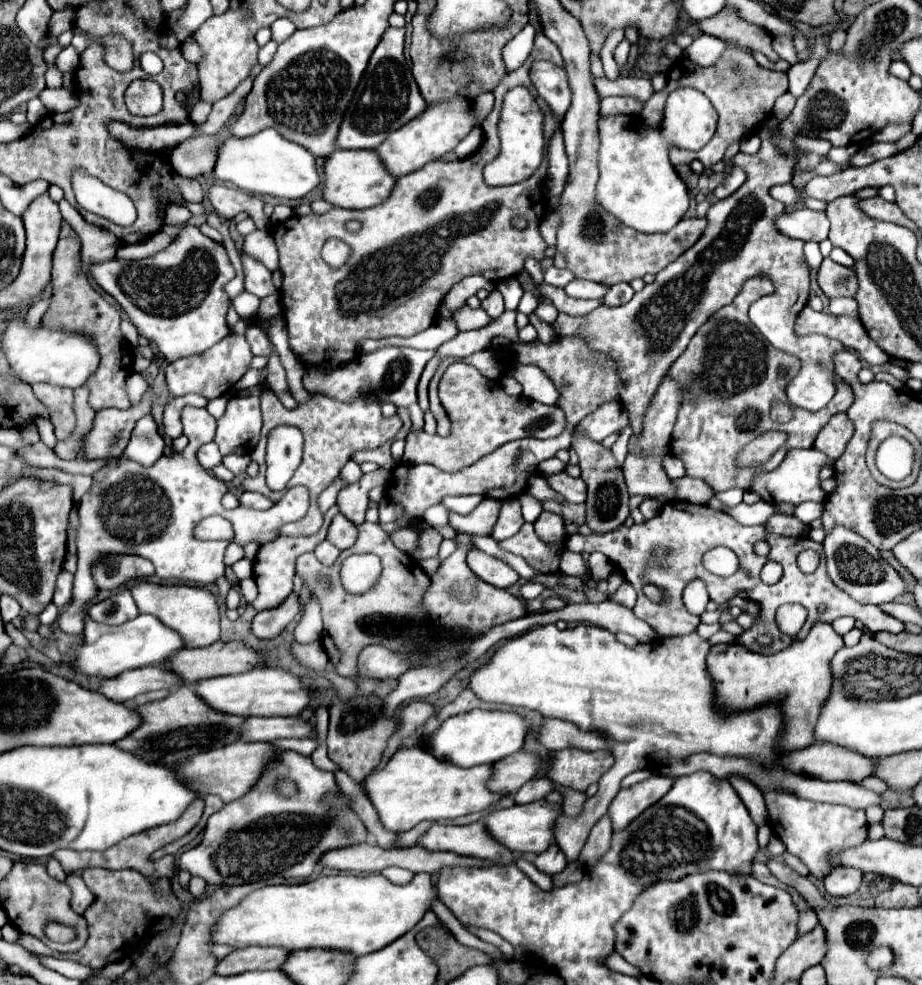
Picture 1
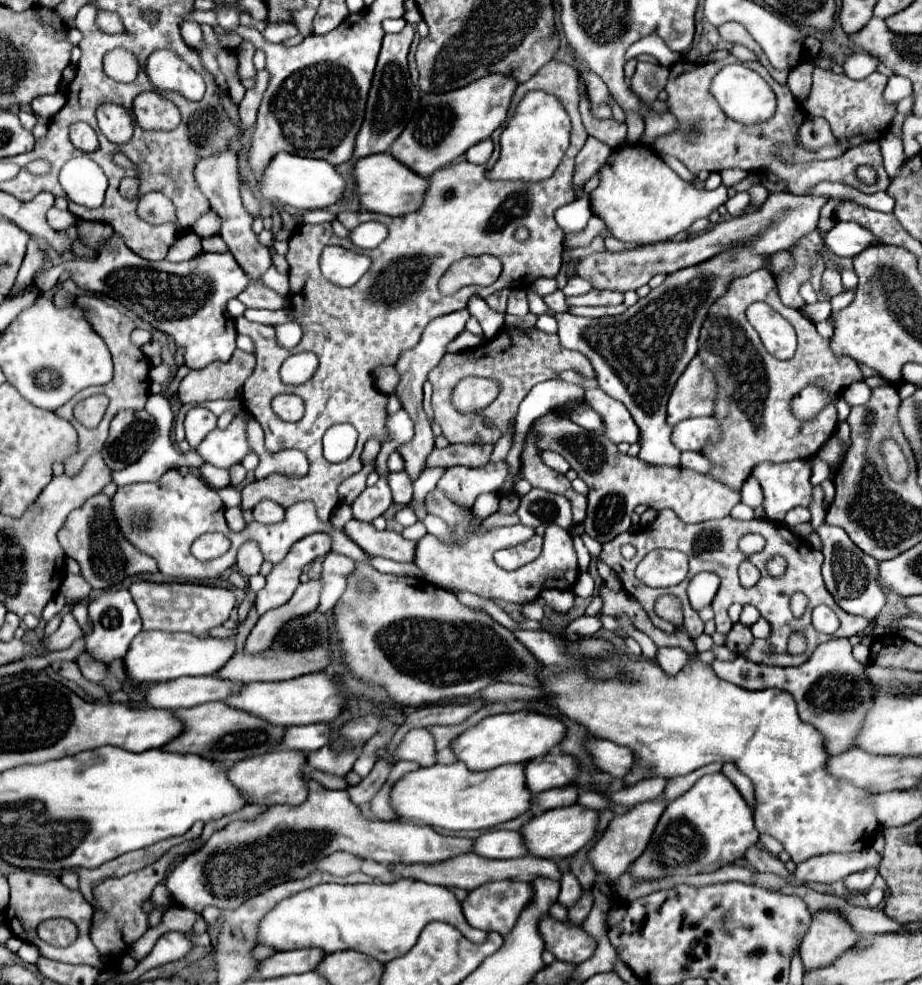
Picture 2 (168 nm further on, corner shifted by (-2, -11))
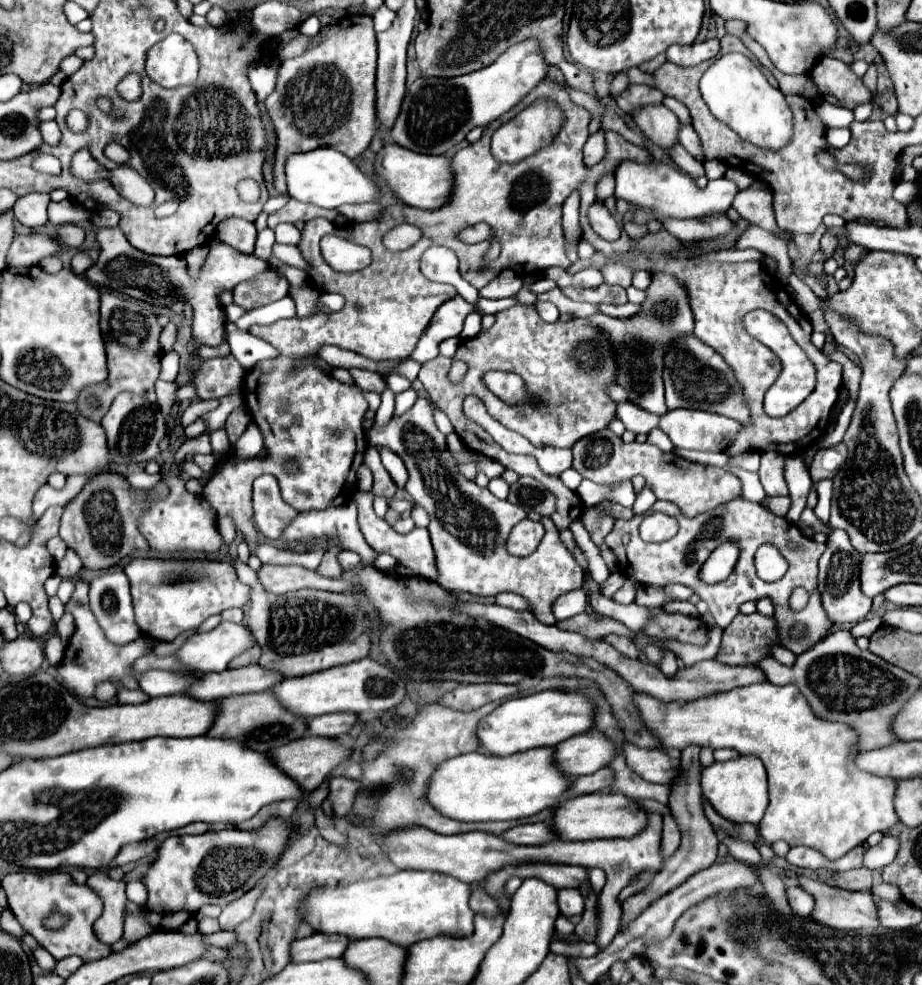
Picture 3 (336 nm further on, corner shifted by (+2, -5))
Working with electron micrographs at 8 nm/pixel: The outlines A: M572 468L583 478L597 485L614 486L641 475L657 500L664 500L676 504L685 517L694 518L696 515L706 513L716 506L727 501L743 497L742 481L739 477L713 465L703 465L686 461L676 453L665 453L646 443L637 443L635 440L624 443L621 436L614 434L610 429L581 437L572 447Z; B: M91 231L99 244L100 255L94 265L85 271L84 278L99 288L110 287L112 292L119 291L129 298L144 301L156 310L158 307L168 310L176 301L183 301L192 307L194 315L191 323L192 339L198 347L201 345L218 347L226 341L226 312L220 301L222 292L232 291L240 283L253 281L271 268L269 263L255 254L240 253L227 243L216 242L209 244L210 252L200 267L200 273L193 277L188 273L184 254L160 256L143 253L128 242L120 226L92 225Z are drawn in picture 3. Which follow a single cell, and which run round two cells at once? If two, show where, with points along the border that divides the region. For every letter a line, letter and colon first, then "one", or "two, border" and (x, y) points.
A: one
B: one

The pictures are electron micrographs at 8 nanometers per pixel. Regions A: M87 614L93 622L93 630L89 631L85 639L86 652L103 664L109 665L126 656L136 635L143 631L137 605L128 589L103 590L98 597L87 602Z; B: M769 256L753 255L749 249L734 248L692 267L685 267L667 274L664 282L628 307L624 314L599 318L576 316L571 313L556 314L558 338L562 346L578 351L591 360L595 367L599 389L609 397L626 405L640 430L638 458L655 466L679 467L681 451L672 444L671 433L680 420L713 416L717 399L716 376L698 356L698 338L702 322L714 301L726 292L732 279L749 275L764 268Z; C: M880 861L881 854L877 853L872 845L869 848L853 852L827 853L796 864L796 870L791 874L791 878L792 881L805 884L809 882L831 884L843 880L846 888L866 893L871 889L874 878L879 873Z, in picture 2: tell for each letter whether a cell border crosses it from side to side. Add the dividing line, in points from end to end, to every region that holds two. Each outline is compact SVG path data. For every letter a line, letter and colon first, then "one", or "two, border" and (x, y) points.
A: one
B: two, border (696, 355), (687, 363), (675, 380), (667, 400), (666, 422), (672, 428)
C: two, border (878, 868), (868, 866), (862, 870), (852, 872), (843, 880)

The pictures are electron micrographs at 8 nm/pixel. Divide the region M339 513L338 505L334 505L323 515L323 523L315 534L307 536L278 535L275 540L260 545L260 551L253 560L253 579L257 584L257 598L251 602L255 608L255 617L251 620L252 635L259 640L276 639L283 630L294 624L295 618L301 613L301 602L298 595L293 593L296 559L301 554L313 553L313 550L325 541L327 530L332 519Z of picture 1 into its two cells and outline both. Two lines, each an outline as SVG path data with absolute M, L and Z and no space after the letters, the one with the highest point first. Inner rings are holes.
M338 505L330 507L325 515L323 515L322 526L315 534L307 536L278 535L275 540L260 545L260 551L253 560L253 579L257 584L257 598L251 602L251 606L255 608L256 612L272 611L274 608L281 606L282 602L285 602L288 596L291 596L291 593L293 593L292 580L295 575L296 559L299 558L301 554L307 552L313 553L316 546L318 546L320 542L325 541L329 525L338 513Z
M291 593L291 596L288 596L278 608L272 611L256 612L251 620L252 635L259 640L276 639L283 630L294 624L297 615L302 612L300 605L298 595Z

